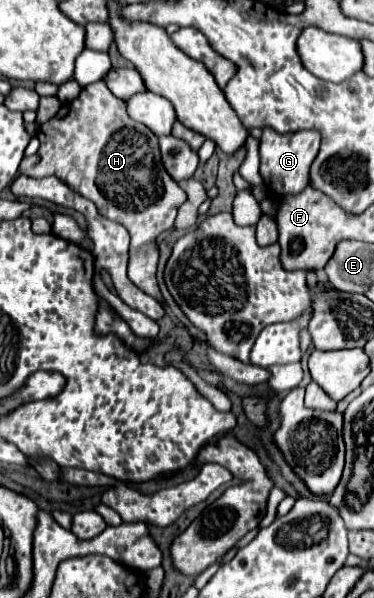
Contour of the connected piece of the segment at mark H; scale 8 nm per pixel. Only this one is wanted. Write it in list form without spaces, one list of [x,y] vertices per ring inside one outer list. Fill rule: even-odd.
[[[99,80],[85,86],[77,100],[67,102],[55,118],[41,124],[37,138],[41,142],[37,154],[21,160],[19,174],[33,178],[57,176],[65,182],[67,174],[73,170],[77,178],[71,182],[73,190],[89,198],[99,210],[107,208],[107,214],[101,216],[129,230],[129,280],[145,294],[163,302],[155,278],[159,254],[155,240],[161,232],[173,228],[177,208],[187,196],[163,168],[157,136],[149,132],[147,126],[133,122],[127,114],[125,100],[113,96],[105,82]]]

